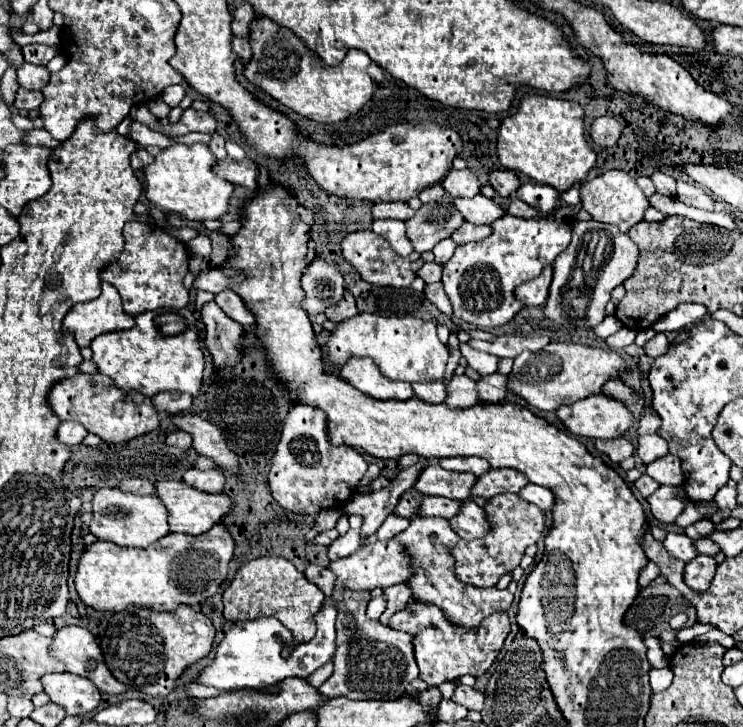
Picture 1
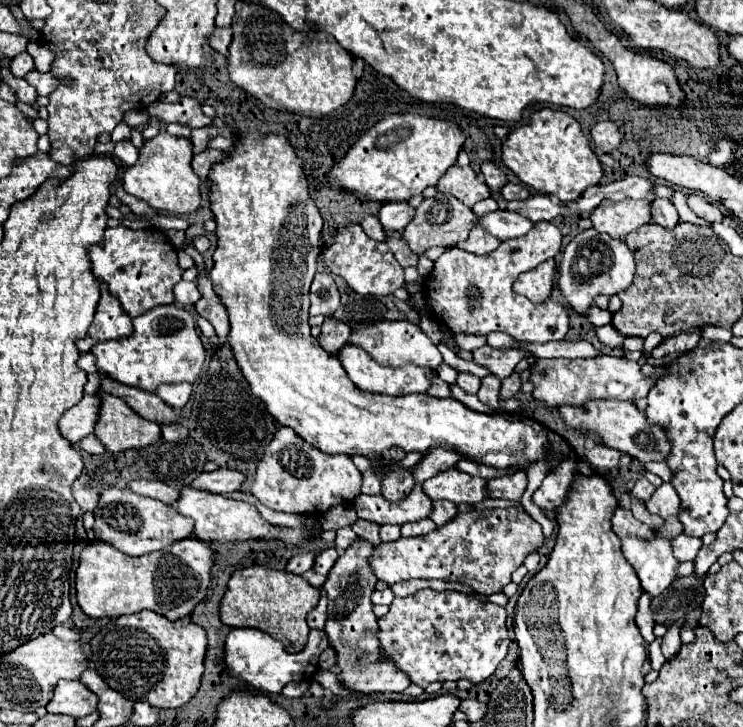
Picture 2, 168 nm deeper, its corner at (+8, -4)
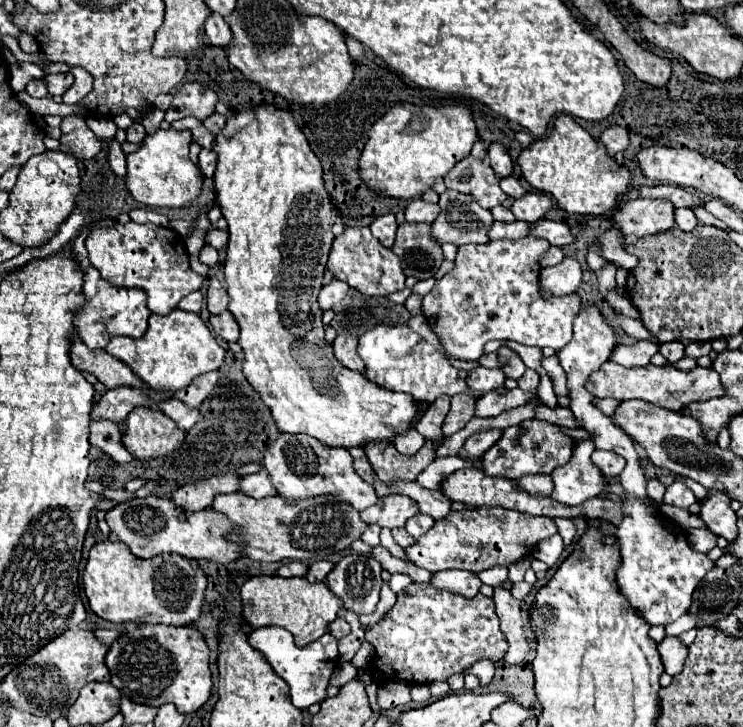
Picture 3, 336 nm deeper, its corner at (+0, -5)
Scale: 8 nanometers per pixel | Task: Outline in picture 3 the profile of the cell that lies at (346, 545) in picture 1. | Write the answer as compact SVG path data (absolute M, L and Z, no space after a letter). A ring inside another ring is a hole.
M316 561L316 563L312 563L312 565L310 565L306 579L308 579L310 583L324 581L324 579L326 579L326 575L332 571L332 567L334 567L334 563L332 563L332 561Z

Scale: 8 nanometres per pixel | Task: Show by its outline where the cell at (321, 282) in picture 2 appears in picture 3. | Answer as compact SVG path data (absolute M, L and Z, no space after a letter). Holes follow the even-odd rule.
M332 279L328 285L324 285L320 289L320 295L318 295L318 303L320 303L320 309L322 311L328 311L332 309L336 303L340 303L348 293L348 283L344 281L338 281L338 279Z

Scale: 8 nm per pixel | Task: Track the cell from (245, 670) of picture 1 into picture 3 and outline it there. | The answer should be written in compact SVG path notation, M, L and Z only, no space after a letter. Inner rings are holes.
M260 627L248 633L248 643L260 651L266 661L272 665L274 673L278 677L282 677L288 687L290 687L290 699L294 703L294 707L298 709L306 709L312 703L324 701L326 699L326 687L328 687L328 679L332 675L332 671L338 665L338 647L336 647L336 639L326 633L320 639L312 641L306 647L296 647L292 641L292 635L286 629L280 627Z

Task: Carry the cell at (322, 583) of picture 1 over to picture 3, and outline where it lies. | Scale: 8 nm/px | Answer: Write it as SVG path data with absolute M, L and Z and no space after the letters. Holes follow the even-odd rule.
M342 613L336 617L336 621L334 621L332 625L328 625L328 633L330 633L330 635L334 635L336 639L342 639L344 635L348 635L348 633L350 633L350 625L346 623L346 619L344 619L344 615L342 615Z

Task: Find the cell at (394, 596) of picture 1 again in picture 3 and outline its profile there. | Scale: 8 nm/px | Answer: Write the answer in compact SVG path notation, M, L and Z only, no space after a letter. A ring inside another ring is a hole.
M440 571L432 575L430 583L436 585L436 589L448 589L450 593L460 593L462 597L468 597L468 599L472 599L482 587L482 581L478 579L478 575L468 571Z

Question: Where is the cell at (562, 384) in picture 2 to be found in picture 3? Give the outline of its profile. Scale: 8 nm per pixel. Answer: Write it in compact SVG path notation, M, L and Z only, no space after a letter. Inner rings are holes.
M604 363L596 373L592 373L592 377L588 379L588 391L594 397L612 397L618 401L644 399L648 403L662 405L664 409L670 409L670 411L684 411L688 403L692 401L704 401L704 399L722 395L720 377L714 369L694 367L692 371L684 373L674 369L672 365L666 365L666 367L646 365L644 369L628 369L616 363Z

